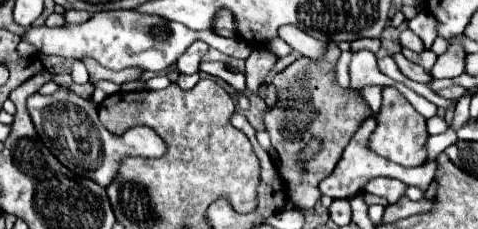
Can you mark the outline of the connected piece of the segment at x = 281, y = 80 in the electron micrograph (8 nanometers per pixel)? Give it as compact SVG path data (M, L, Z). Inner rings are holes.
M329 43L329 51L321 61L311 61L307 57L301 57L299 61L291 63L285 71L277 73L273 85L277 87L279 101L277 107L265 113L265 129L271 135L271 145L277 149L281 159L279 175L287 183L289 199L297 209L303 211L313 209L315 203L321 199L321 191L317 189L319 181L335 169L343 149L347 147L347 143L351 141L353 133L359 127L359 119L371 115L371 107L361 97L361 91L351 87L343 89L337 83L337 75L335 75L337 59L339 59L339 47L335 43ZM313 135L321 137L323 151L305 163L309 173L301 175L297 155Z

